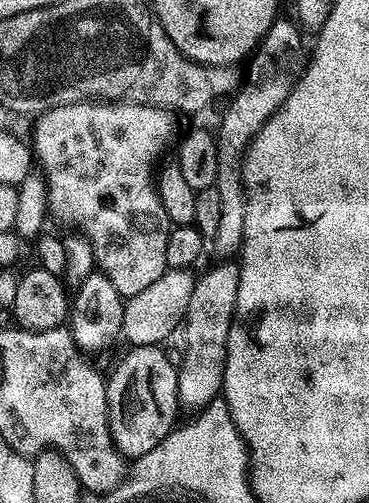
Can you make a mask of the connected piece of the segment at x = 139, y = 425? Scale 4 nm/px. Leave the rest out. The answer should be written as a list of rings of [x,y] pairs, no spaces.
[[[162,346],[131,347],[128,352],[128,355],[116,365],[115,372],[109,375],[107,379],[107,412],[109,413],[109,429],[111,430],[113,441],[115,442],[115,448],[119,451],[119,454],[123,456],[124,460],[134,461],[142,457],[145,453],[149,453],[149,449],[157,449],[159,442],[162,441],[169,432],[175,430],[177,426],[177,420],[175,420],[175,418],[181,414],[181,408],[179,406],[179,369],[176,363],[169,361],[169,357],[166,356]]]

